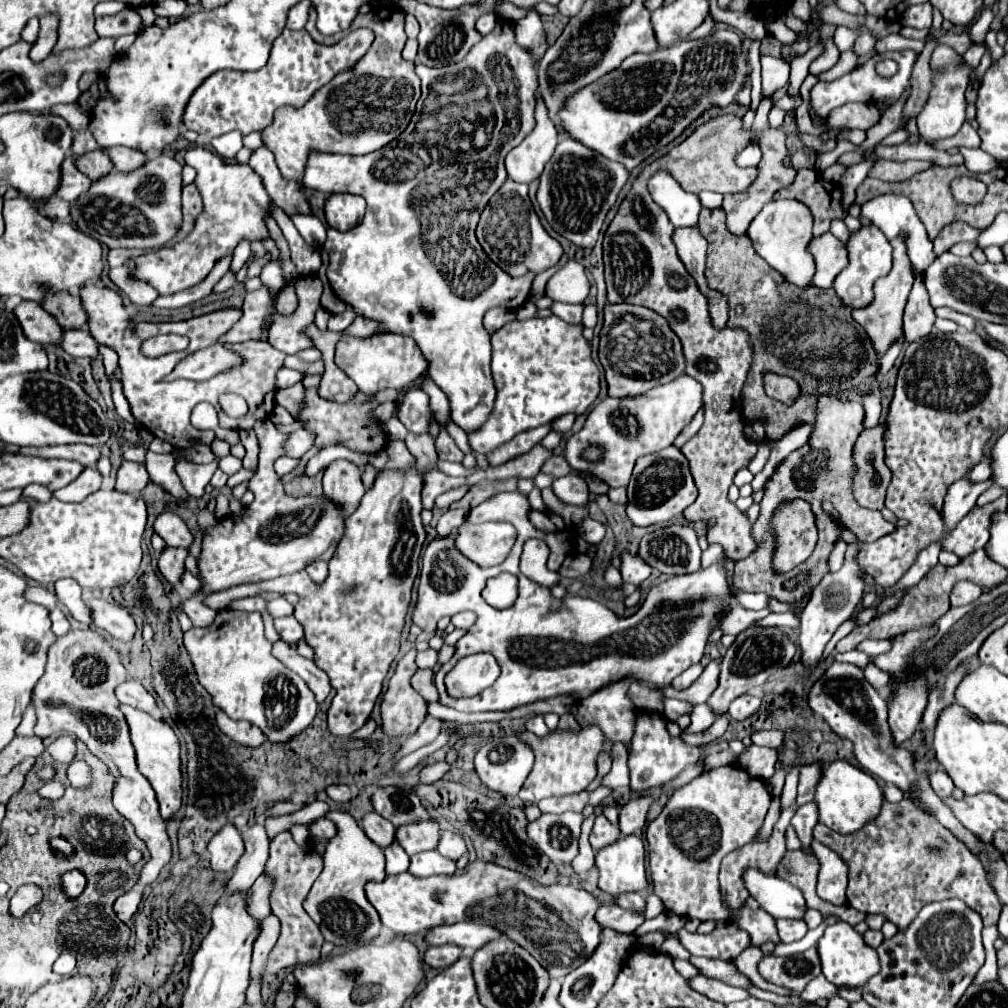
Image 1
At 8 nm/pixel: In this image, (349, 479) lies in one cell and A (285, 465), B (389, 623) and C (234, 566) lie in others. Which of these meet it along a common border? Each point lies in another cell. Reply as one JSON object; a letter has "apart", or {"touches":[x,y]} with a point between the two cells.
{"A":"apart","B":{"touches":[358,505]},"C":{"touches":[335,503]}}

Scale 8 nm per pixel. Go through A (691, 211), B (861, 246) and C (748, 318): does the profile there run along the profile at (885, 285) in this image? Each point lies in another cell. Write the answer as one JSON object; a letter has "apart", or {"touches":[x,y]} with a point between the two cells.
{"A":"apart","B":{"touches":[879,278]},"C":{"touches":[866,333]}}

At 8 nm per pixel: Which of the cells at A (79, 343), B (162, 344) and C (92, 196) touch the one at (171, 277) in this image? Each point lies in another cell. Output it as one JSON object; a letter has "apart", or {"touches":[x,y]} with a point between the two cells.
{"A":"apart","B":"apart","C":{"touches":[158,247]}}

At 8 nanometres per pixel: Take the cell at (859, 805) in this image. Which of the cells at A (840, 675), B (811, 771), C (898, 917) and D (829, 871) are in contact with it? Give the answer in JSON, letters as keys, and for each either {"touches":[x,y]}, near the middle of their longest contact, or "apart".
{"A":{"touches":[870,774]},"B":{"touches":[817,780]},"C":{"touches":[853,832]},"D":"apart"}

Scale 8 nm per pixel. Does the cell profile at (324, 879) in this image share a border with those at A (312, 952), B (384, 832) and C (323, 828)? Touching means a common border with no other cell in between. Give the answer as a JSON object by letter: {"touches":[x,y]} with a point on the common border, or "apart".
{"A":{"touches":[306,897]},"B":{"touches":[369,838]},"C":{"touches":[334,824]}}

